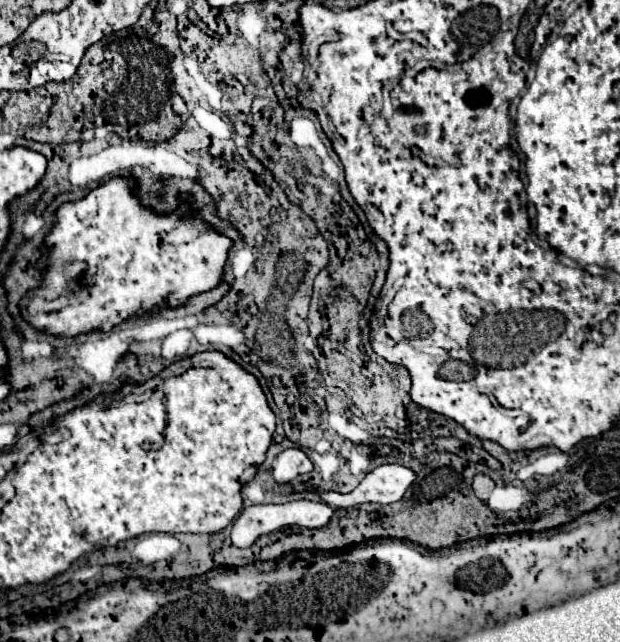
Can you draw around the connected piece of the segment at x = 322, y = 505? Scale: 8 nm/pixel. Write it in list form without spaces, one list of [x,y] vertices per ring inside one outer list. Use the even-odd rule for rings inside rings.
[[[296,500],[296,502],[286,502],[286,504],[260,504],[260,506],[248,506],[242,510],[242,514],[234,520],[232,526],[232,544],[238,548],[248,548],[256,542],[258,536],[274,532],[282,526],[290,526],[290,524],[298,524],[298,526],[306,526],[306,528],[322,528],[324,524],[330,522],[334,510],[326,504],[326,502],[318,502],[318,500]]]

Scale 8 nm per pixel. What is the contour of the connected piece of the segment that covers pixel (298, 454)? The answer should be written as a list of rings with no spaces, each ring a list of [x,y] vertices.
[[[288,448],[278,454],[274,462],[274,480],[280,484],[288,484],[296,480],[304,472],[312,472],[314,464],[300,448]]]

